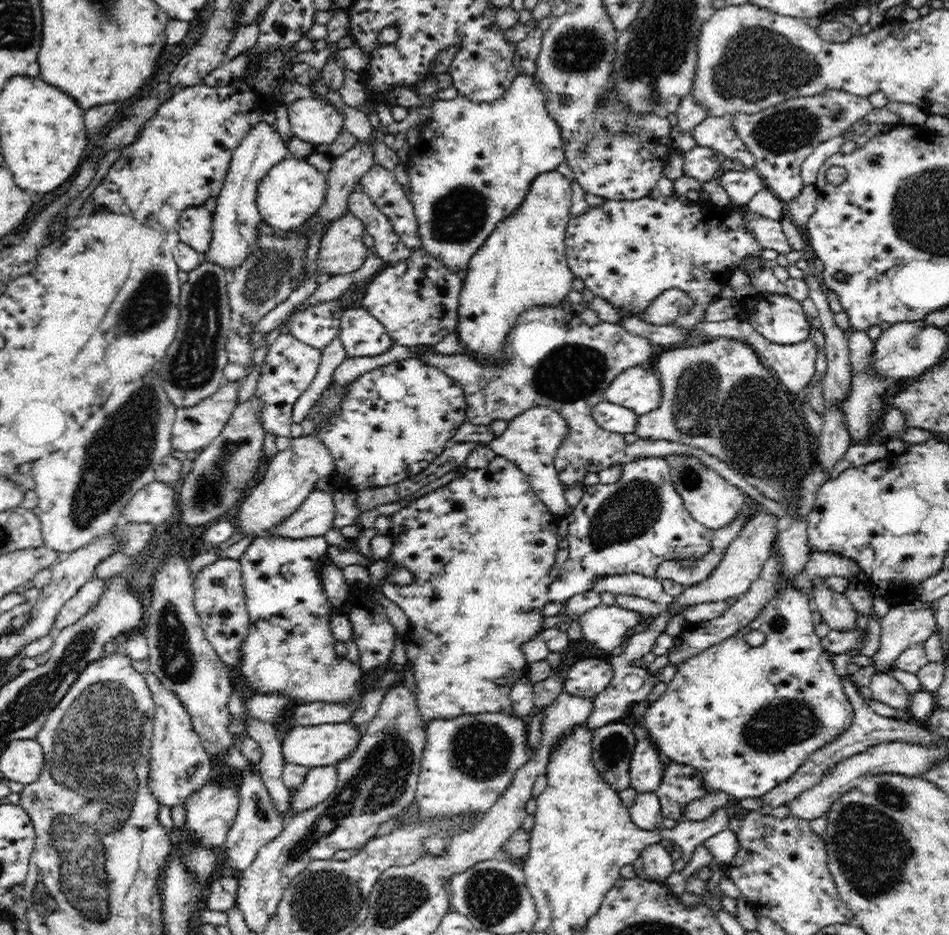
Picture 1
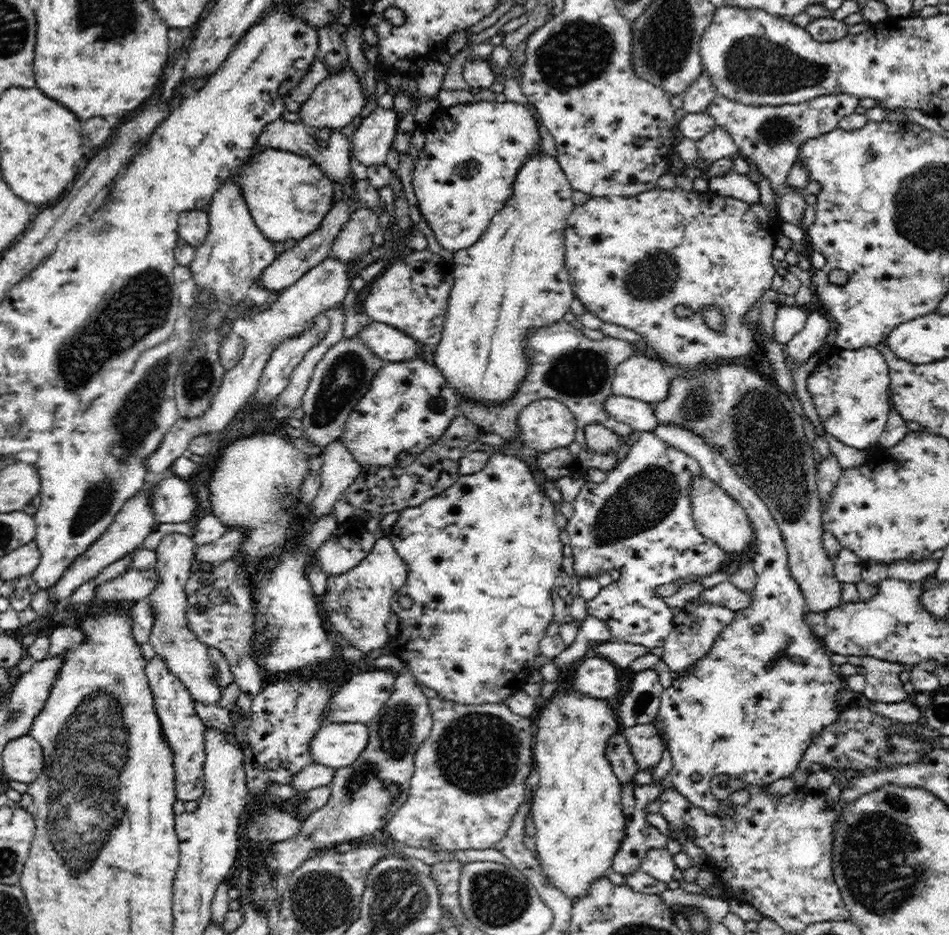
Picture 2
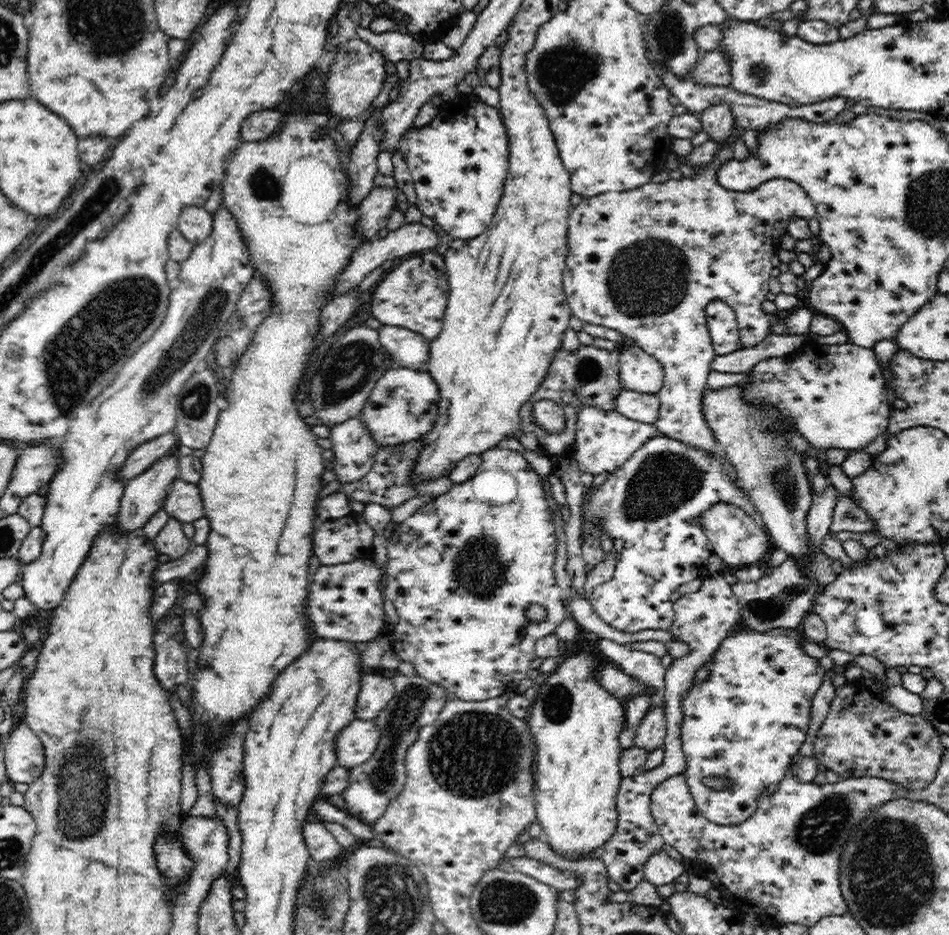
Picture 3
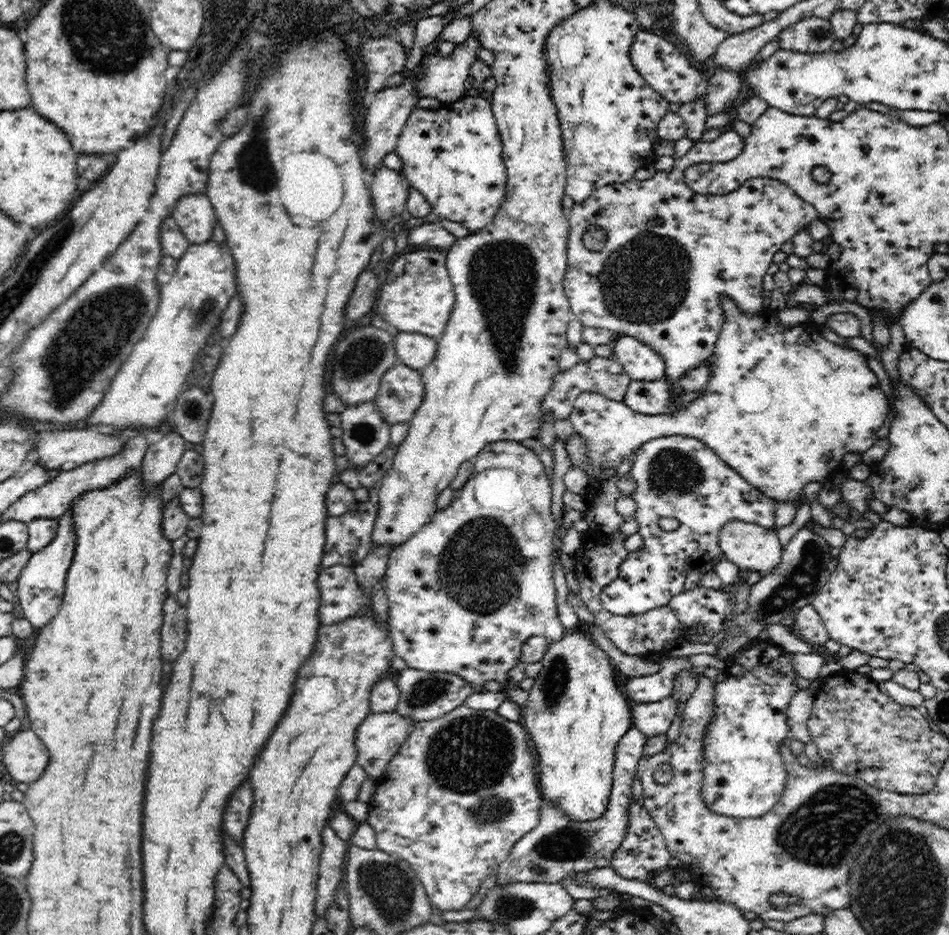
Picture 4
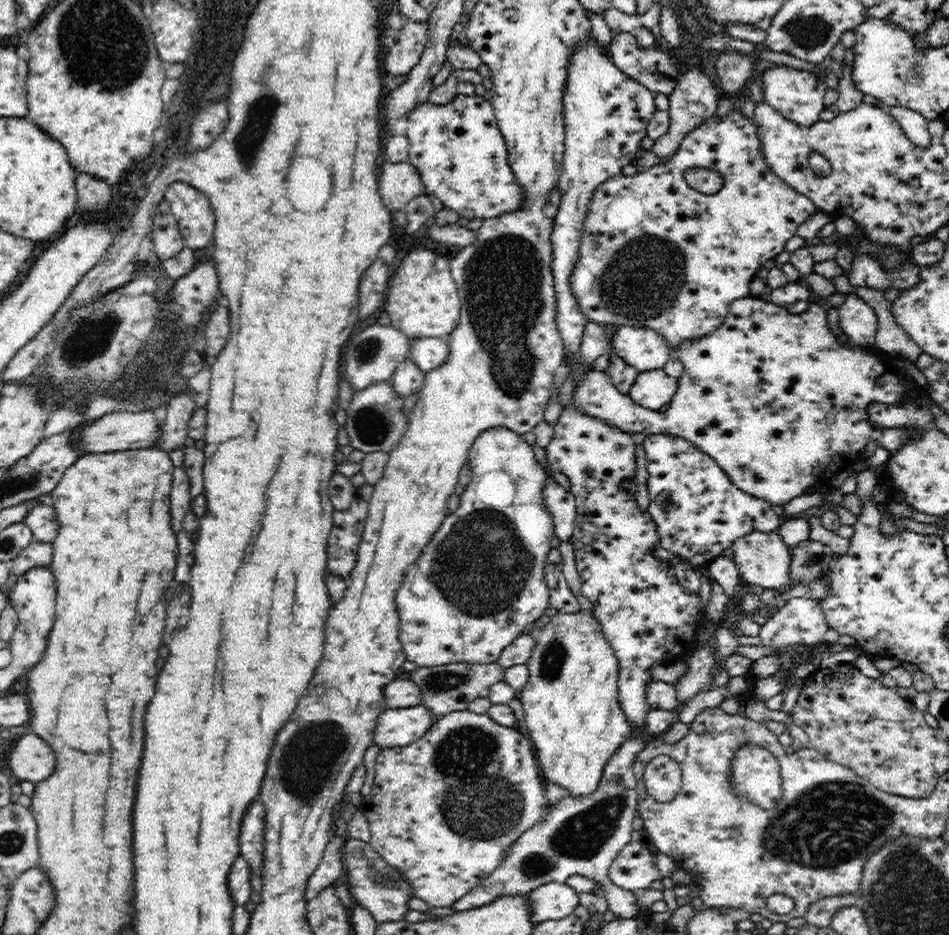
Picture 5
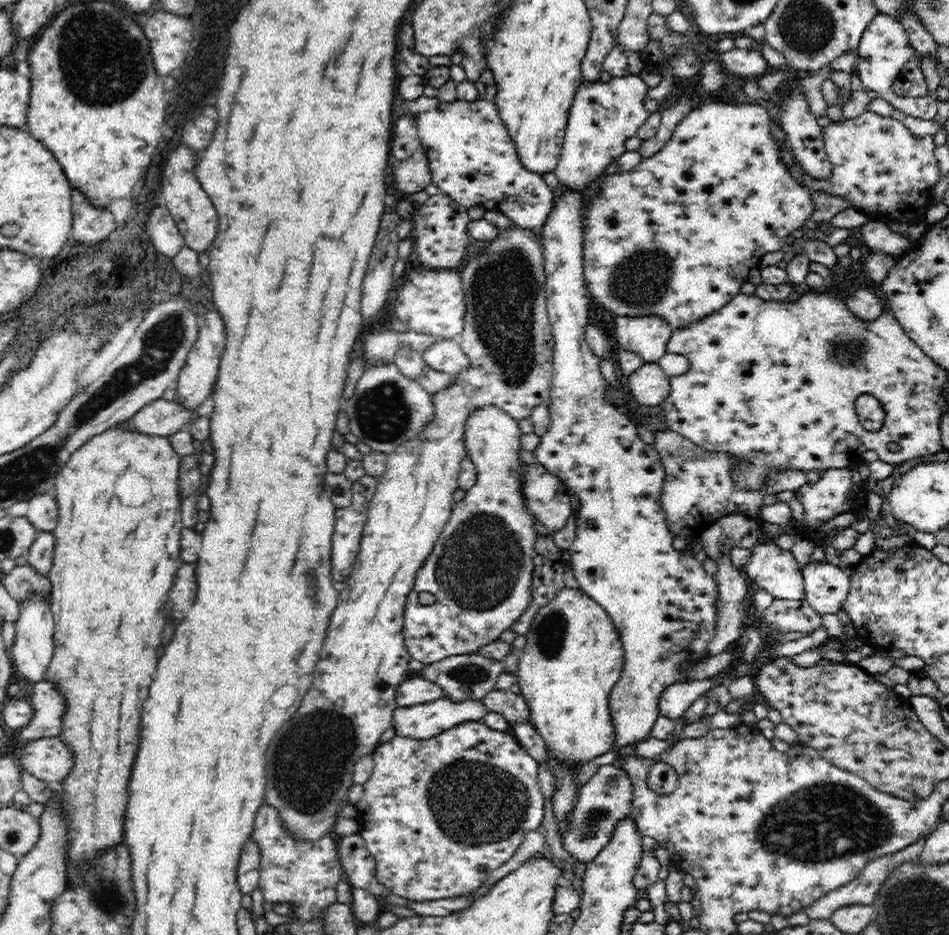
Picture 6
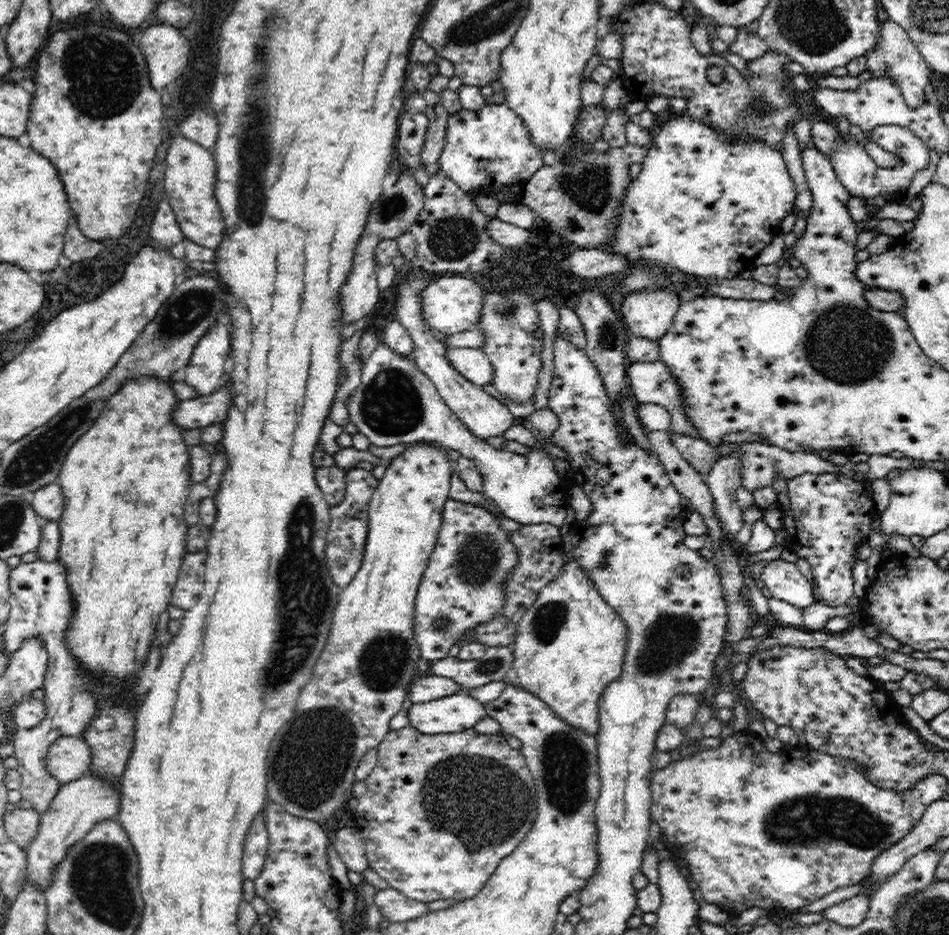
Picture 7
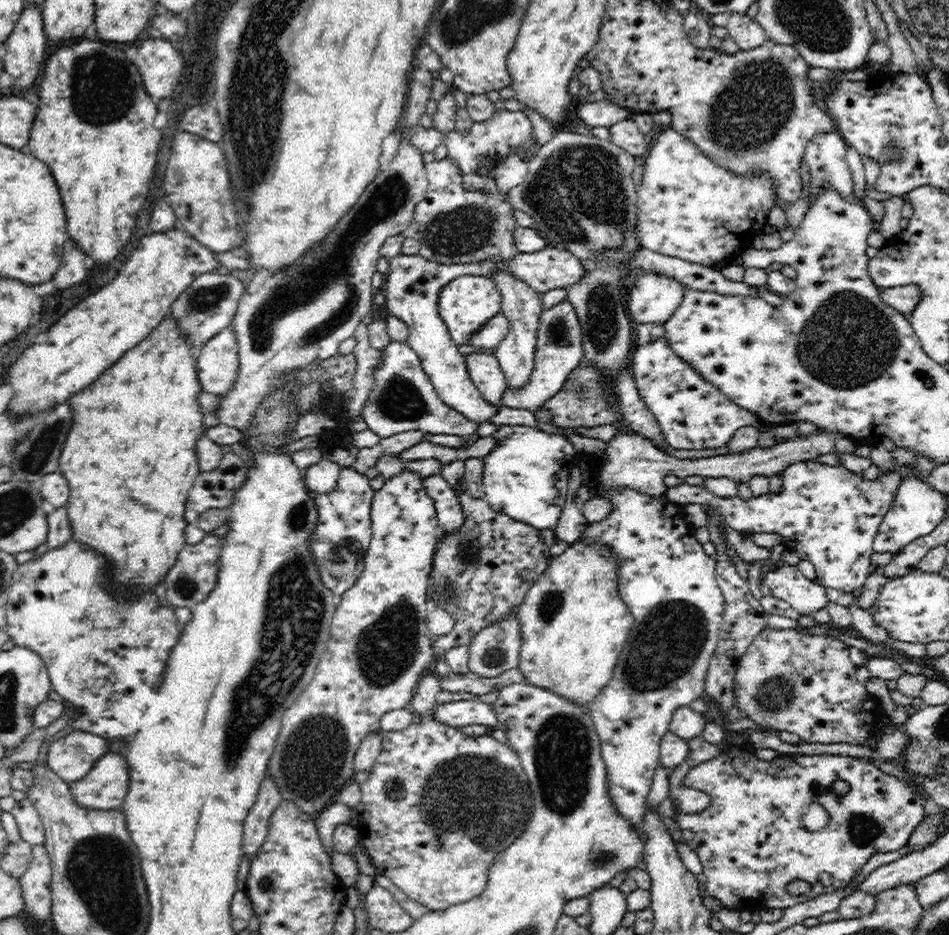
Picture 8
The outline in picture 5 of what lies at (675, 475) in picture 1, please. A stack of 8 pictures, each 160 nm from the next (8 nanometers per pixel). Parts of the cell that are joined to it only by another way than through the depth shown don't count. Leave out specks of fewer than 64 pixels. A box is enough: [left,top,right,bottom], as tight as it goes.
[730,530,790,588]

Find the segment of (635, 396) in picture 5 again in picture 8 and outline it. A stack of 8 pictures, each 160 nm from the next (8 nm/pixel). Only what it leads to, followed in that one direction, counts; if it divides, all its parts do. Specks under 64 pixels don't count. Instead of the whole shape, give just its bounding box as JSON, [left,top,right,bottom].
[630,337,761,450]

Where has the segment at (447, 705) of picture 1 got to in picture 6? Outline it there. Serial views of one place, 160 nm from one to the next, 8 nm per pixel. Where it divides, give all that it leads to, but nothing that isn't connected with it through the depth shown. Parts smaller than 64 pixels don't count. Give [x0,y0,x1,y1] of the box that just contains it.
[403,407,540,665]

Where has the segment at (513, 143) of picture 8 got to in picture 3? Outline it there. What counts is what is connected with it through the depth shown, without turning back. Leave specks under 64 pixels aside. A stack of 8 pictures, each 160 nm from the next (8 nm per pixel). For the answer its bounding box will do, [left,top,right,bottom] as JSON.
[396,96,510,242]

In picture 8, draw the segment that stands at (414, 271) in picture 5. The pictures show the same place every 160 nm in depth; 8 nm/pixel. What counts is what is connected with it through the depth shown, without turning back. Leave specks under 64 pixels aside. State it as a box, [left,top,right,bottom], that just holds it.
[438,275,500,344]

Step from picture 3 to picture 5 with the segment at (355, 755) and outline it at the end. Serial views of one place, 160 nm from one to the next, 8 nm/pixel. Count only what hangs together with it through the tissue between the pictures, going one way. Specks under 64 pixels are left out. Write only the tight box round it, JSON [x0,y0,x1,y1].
[370,706,436,751]

